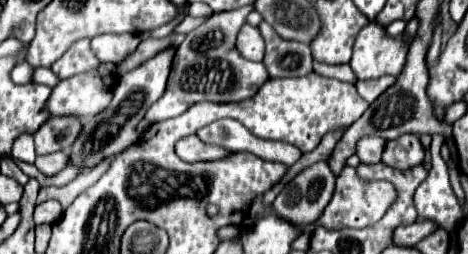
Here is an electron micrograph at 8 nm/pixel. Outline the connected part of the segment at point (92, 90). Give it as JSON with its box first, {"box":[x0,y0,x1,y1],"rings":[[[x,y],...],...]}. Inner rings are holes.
{"box":[48,72,110,118],"rings":[[[86,72],[62,80],[48,100],[48,110],[54,116],[86,118],[98,114],[110,102],[110,92],[104,92],[98,72]]]}

